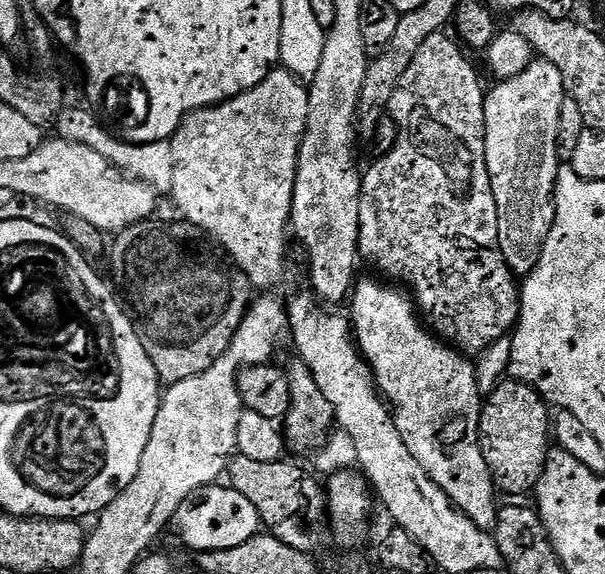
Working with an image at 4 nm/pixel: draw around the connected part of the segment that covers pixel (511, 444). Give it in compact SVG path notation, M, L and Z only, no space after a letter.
M505 379L484 398L479 443L493 483L502 494L510 493L513 496L510 498L517 499L520 493L532 494L536 490L548 441L551 441L551 409L530 385Z

